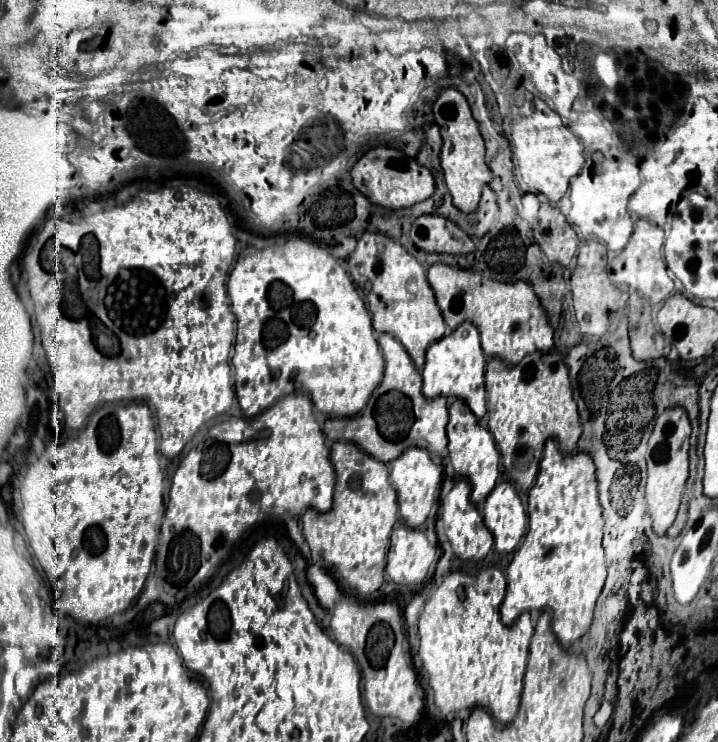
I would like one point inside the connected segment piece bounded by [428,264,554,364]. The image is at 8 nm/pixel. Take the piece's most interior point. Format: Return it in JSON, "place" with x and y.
{"place":[510,319]}

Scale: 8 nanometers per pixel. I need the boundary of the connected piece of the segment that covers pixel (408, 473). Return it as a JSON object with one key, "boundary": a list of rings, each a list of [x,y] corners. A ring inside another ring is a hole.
{"boundary":[[[406,448],[396,460],[390,462],[390,482],[396,490],[396,504],[402,520],[410,528],[420,528],[430,514],[430,508],[438,502],[442,484],[442,470],[432,462],[430,452],[424,448]]]}

